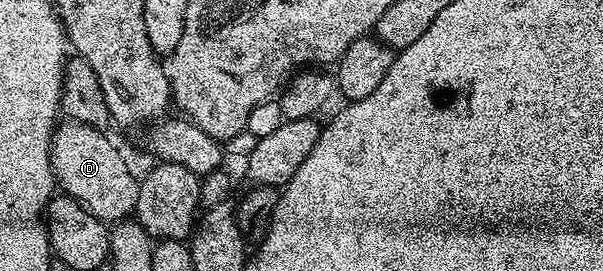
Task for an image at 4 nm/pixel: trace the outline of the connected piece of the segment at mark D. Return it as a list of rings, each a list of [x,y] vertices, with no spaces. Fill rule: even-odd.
[[[61,121],[52,133],[52,173],[55,174],[59,189],[63,193],[77,198],[101,222],[115,224],[127,219],[135,211],[140,183],[137,175],[132,175],[132,170],[128,167],[127,160],[120,155],[119,148],[106,135],[104,130],[96,130],[81,122]]]

